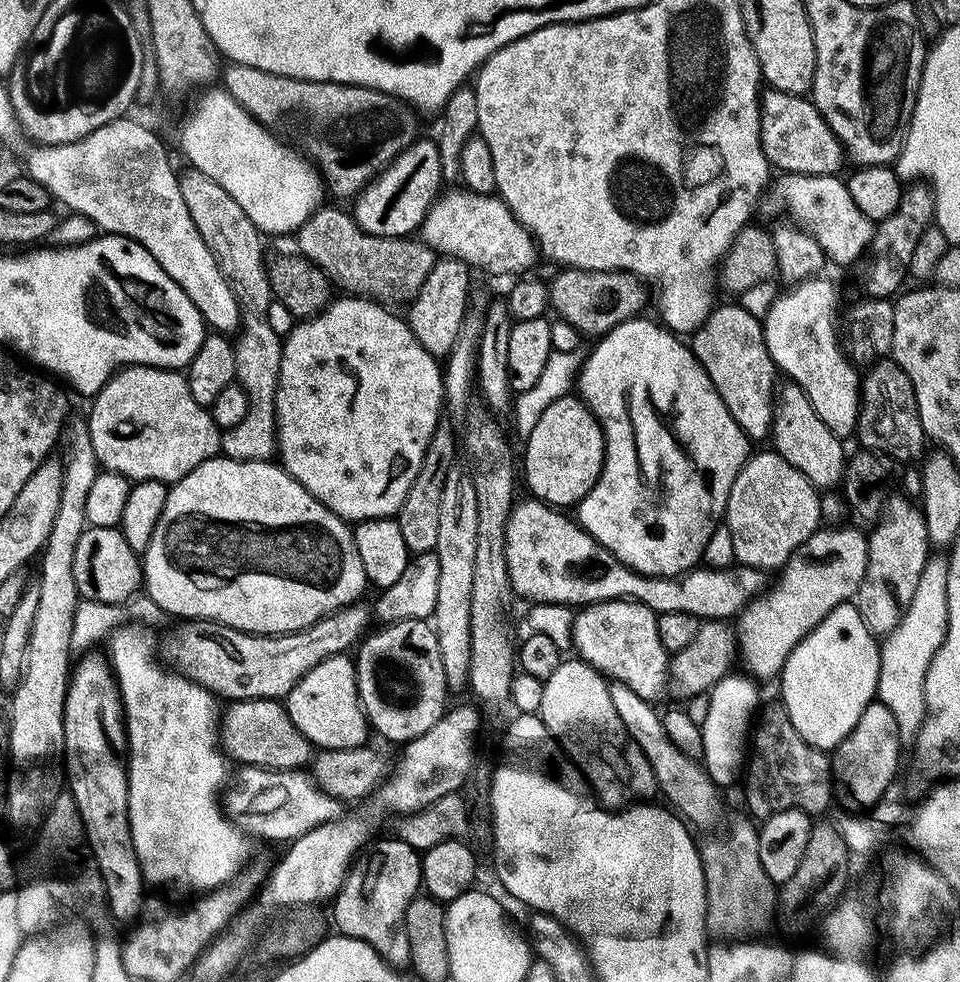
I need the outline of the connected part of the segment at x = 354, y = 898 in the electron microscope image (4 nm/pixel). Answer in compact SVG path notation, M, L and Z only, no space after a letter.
M398 838L391 839L373 839L353 860L331 901L331 919L337 933L366 942L387 964L404 966L410 961L404 923L407 907L422 888L421 853Z

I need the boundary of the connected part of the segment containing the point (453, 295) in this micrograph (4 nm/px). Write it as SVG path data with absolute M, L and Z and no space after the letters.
M455 258L437 259L434 270L422 282L422 290L407 305L408 329L418 338L418 342L429 354L437 358L445 358L454 349L458 340L459 328L462 326L465 311L469 306L470 289L468 290L469 265Z

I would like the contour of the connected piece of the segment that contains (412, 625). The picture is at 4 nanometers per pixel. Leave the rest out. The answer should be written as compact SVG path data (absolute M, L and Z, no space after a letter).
M399 620L379 630L373 636L365 635L355 649L356 685L371 731L403 746L444 717L444 699L450 691L443 676L438 638L428 620Z

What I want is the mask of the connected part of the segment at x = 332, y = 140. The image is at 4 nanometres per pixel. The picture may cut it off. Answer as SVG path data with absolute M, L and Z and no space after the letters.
M229 63L227 67L222 72L224 91L229 92L268 131L276 133L289 145L299 149L316 165L327 191L344 200L351 201L359 196L364 187L375 180L394 157L402 154L402 150L418 138L419 132L416 131L420 124L416 121L417 113L396 96L373 88L360 88L356 84L327 84L317 80L279 76L245 64Z

